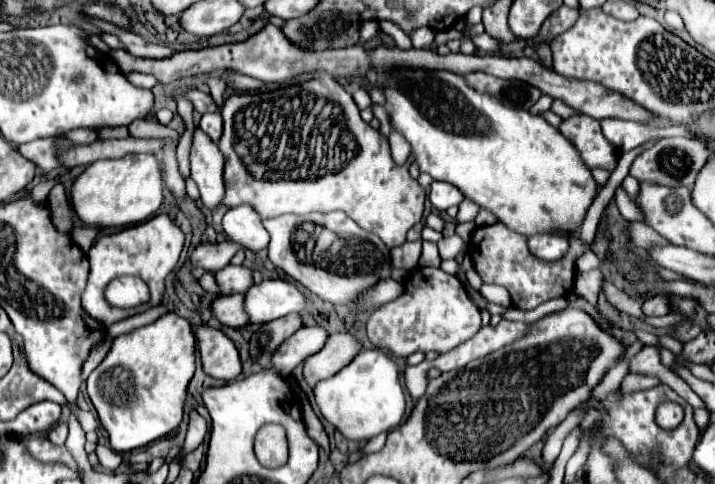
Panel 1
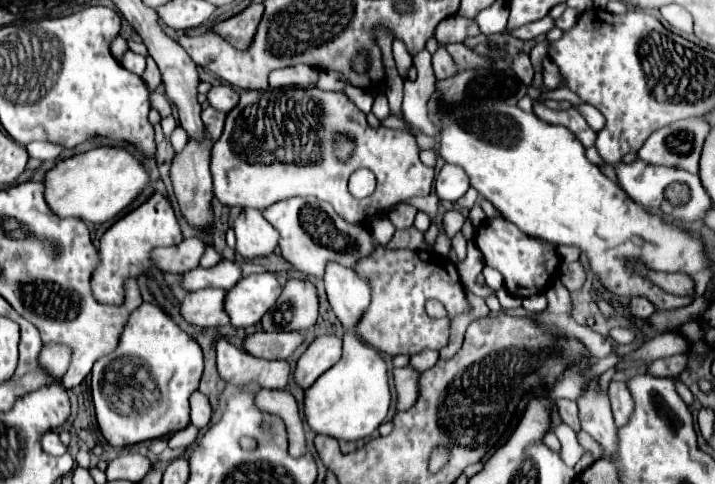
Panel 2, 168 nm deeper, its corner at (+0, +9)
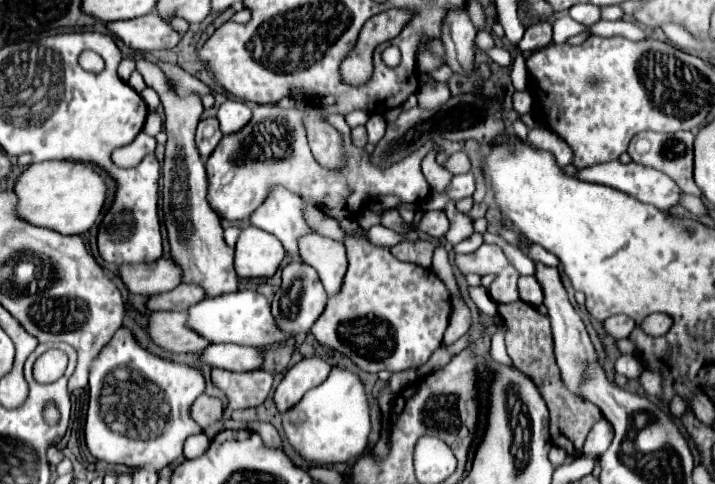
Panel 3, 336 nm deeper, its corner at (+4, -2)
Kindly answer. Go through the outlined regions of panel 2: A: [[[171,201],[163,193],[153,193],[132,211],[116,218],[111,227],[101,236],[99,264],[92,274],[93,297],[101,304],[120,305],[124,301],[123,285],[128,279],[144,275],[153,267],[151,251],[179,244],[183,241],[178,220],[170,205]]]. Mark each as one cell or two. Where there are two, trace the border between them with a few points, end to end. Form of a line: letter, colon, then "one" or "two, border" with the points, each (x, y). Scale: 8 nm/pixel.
A: one

